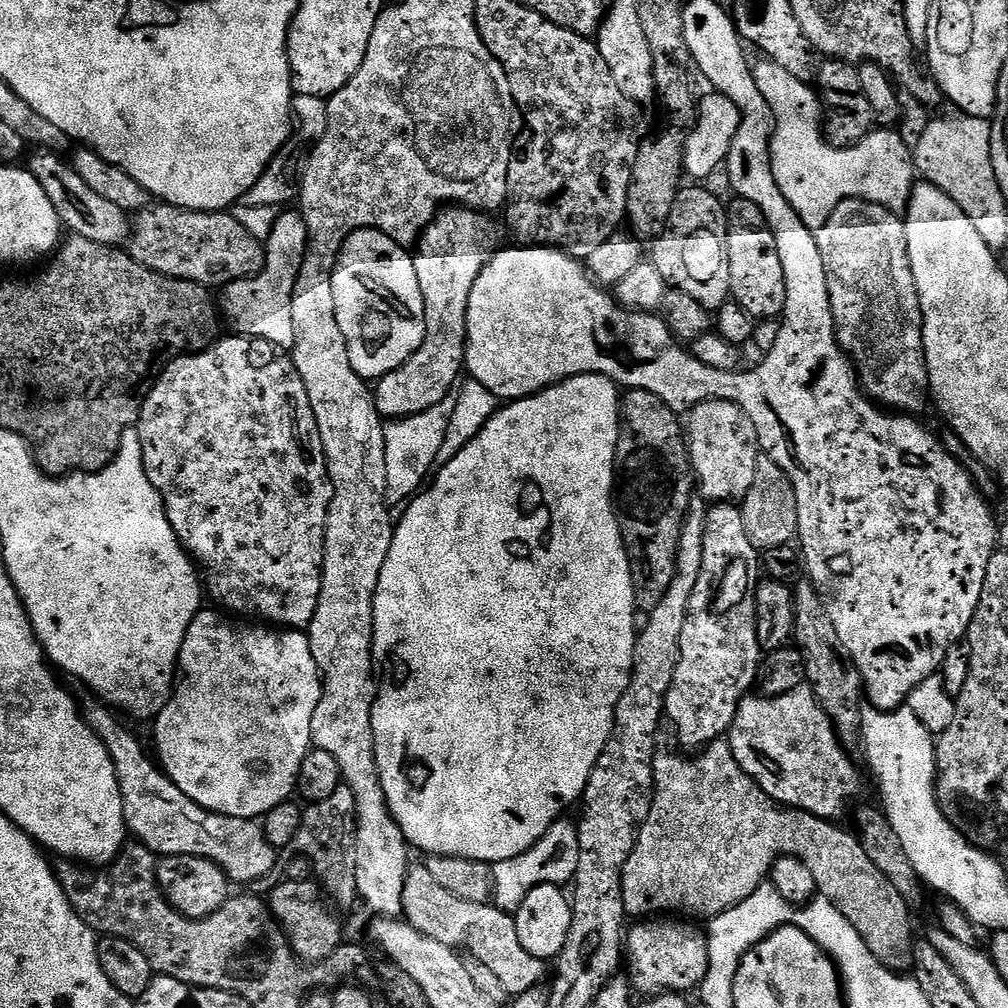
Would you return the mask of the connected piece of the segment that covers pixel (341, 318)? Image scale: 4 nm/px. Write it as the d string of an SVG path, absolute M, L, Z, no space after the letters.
M363 228L357 232L352 232L345 240L343 248L340 249L340 256L336 259L336 269L332 275L332 285L334 286L334 314L338 322L338 330L342 338L346 338L346 350L350 354L350 366L365 382L375 382L398 370L405 362L415 354L418 346L422 346L422 338L426 338L426 314L424 313L424 303L422 302L422 286L418 286L418 274L414 274L413 253L404 248L398 242L394 242L386 234L382 234L373 228Z

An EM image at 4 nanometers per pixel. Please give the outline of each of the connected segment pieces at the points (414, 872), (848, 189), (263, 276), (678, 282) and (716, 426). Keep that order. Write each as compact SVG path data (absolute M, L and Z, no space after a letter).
M426 866L409 867L404 883L403 917L406 923L414 926L414 930L426 934L426 938L434 938L434 942L442 942L442 946L463 950L468 956L478 958L478 962L482 962L487 969L494 970L502 986L506 986L509 997L521 996L543 981L540 979L544 976L545 961L534 958L534 954L522 946L522 941L518 939L518 926L509 913L491 902L462 902L462 898L447 892L430 875Z
M761 59L752 69L762 90L762 98L770 102L774 117L772 133L772 173L786 194L786 202L798 210L802 222L813 230L826 226L830 214L844 200L869 200L894 215L903 217L912 200L912 189L918 175L913 149L896 130L873 130L862 142L850 148L838 148L826 139L822 127L822 105L817 89L803 84L773 60Z
M281 211L264 245L264 269L257 276L223 285L218 296L218 308L233 333L253 341L265 340L276 348L291 350L294 346L294 286L308 253L308 231L299 211Z
M704 186L681 187L670 210L664 233L655 237L650 248L650 262L669 288L682 290L690 298L702 302L709 310L717 310L730 300L730 262L728 261L728 210Z
M728 400L697 404L686 416L686 443L699 495L708 502L743 501L754 486L754 470L762 454L758 430L754 430L748 415Z

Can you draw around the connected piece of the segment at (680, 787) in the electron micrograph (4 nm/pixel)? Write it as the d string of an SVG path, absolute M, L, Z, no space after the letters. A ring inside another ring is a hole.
M721 738L716 740L699 754L693 756L696 756L693 760L687 760L684 756L675 756L674 753L667 752L664 746L657 747L656 758L652 767L654 770L654 786L656 787L656 791L652 793L652 809L642 826L638 842L622 870L622 902L624 903L625 913L629 917L652 918L657 914L671 914L676 918L691 918L696 922L710 922L718 914L730 910L735 904L742 902L746 898L750 898L750 894L754 894L754 890L762 887L763 880L760 879L763 876L765 879L771 873L772 864L778 857L793 856L802 862L806 862L806 867L814 874L817 893L823 899L834 902L834 906L838 906L838 910L842 910L842 914L846 914L846 919L849 920L850 926L854 926L854 930L858 930L858 934L862 934L862 942L866 942L866 946L870 946L870 954L874 954L874 958L878 958L878 962L882 962L887 968L891 968L897 974L907 973L913 967L913 909L909 908L907 902L902 898L902 894L898 894L898 890L894 890L894 882L890 882L890 878L886 878L886 874L882 874L882 870L878 870L878 866L874 866L874 862L870 862L870 854L866 854L859 835L852 833L851 836L846 829L840 828L844 826L841 826L839 823L823 820L814 814L803 812L797 808L789 808L788 805L780 804L774 798L770 798L770 794L766 794L766 790L762 790L762 786L758 786L758 782L754 782L754 778L750 778L750 774L746 774L746 770L742 770L742 766L738 766L738 758L734 758L732 747L728 744L727 739Z

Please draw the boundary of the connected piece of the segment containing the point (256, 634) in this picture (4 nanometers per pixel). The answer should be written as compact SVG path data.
M207 610L197 612L186 630L186 638L182 642L178 661L180 675L178 683L175 685L172 699L154 720L157 752L155 755L158 757L158 763L164 775L172 779L174 786L178 786L178 790L182 790L182 794L186 794L186 798L190 798L206 811L217 812L223 816L237 816L247 820L262 818L270 810L274 810L274 806L285 803L291 797L288 796L291 792L293 795L302 762L312 748L310 722L314 722L314 710L318 710L324 683L320 681L318 662L314 662L314 654L310 654L310 642L303 631L277 630L272 626L257 626L252 622L235 624L234 621L227 620L227 618L232 618L219 611L216 612L207 612Z

